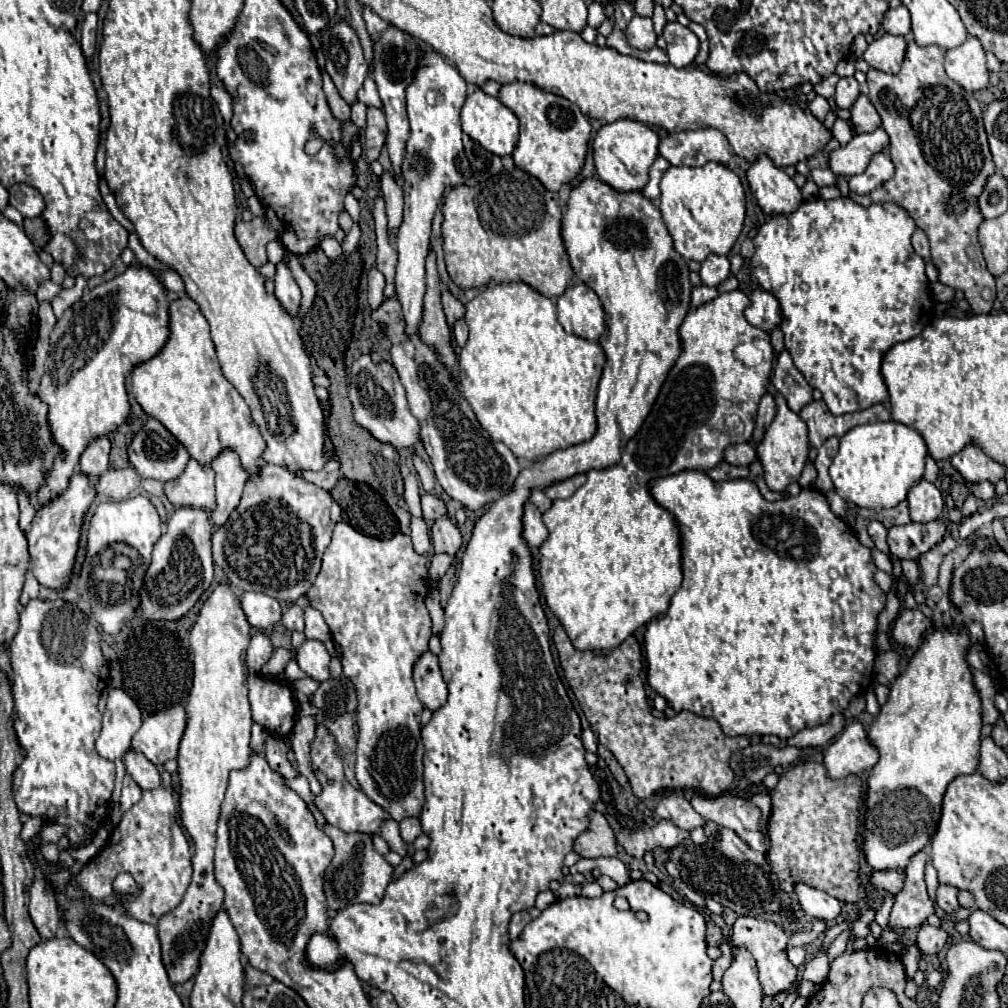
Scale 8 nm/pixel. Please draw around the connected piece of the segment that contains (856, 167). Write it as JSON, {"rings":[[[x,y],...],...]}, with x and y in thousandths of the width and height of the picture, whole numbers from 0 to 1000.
{"rings":[[[876,128],[848,134],[838,146],[832,146],[822,152],[822,166],[828,174],[836,174],[836,176],[852,174],[854,170],[858,170],[864,156],[876,150],[880,144],[882,144],[882,136]]]}

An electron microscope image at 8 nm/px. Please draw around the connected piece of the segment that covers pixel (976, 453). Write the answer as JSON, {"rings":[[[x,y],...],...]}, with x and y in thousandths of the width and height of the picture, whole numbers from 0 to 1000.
{"rings":[[[961,439],[951,449],[943,453],[943,461],[963,479],[971,477],[989,477],[997,471],[997,463],[983,453],[979,453],[973,443]]]}

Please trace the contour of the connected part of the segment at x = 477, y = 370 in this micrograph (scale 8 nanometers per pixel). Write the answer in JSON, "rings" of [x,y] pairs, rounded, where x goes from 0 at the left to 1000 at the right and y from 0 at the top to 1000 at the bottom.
{"rings":[[[521,281],[487,283],[461,303],[461,318],[465,322],[465,338],[455,350],[455,382],[487,436],[501,439],[515,455],[533,457],[553,445],[563,445],[588,434],[592,426],[590,394],[600,350],[592,338],[563,332],[553,318],[547,297]]]}

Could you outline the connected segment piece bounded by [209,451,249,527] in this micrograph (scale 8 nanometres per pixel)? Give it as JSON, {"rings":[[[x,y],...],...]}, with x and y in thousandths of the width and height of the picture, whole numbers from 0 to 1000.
{"rings":[[[221,447],[211,459],[211,469],[213,469],[213,489],[215,489],[215,501],[209,507],[209,517],[213,523],[219,523],[223,515],[233,507],[239,495],[241,481],[245,477],[245,469],[239,465],[237,455],[231,447]]]}

